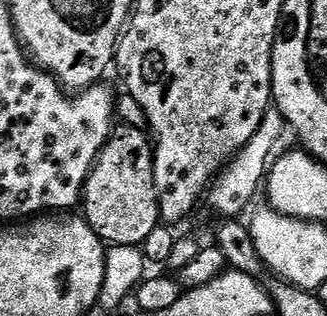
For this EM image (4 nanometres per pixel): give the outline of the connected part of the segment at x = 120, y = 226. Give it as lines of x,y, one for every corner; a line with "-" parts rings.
124,124
112,128
111,138
87,176
81,213
89,228
108,246
142,246
143,241
149,239
151,232
161,224
155,190
153,145
144,130

